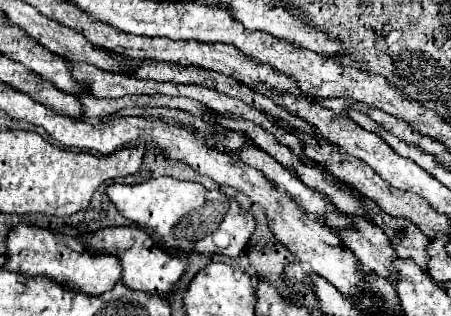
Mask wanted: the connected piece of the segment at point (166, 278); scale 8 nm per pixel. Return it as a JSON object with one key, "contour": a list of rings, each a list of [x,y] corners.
{"contour":[[[118,226],[118,228],[104,228],[92,234],[86,240],[86,246],[94,254],[114,254],[122,262],[122,284],[134,290],[144,290],[158,296],[168,296],[174,284],[184,276],[188,268],[188,258],[172,256],[156,246],[156,242],[136,226]]]}

